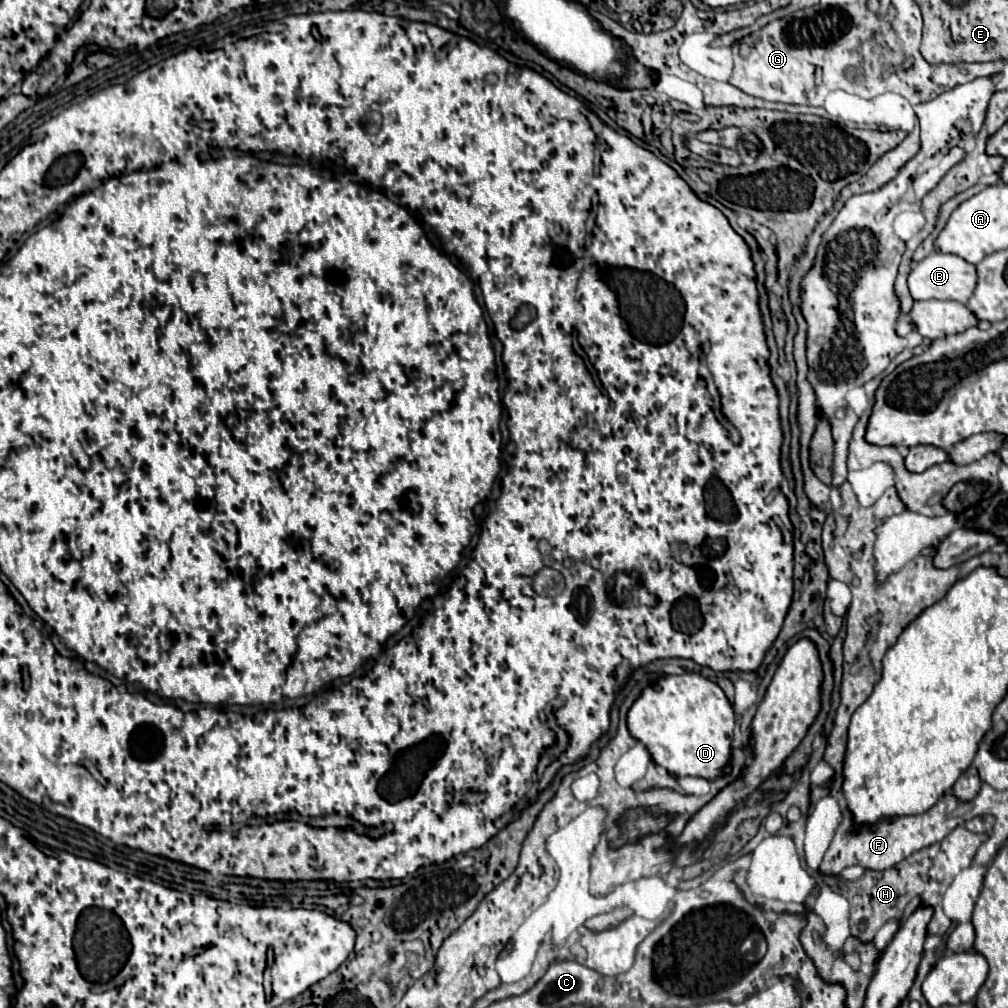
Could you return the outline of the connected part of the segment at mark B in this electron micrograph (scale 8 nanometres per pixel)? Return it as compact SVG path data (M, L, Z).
M931 253L919 261L909 275L909 291L913 299L953 299L967 303L977 287L977 267L959 255L951 253Z

